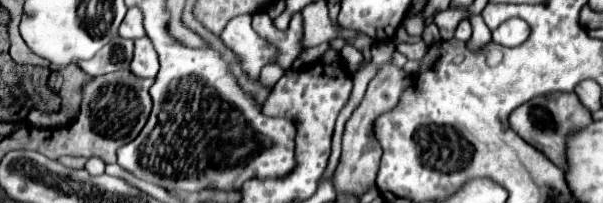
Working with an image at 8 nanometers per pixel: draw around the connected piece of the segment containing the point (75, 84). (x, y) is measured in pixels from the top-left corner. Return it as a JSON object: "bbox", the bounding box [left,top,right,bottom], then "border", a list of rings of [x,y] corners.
{"bbox":[27,63,91,127],"border":[[[75,63],[53,71],[49,75],[49,85],[53,81],[53,91],[61,97],[61,109],[57,113],[41,113],[41,111],[29,111],[27,121],[35,127],[61,127],[67,125],[69,121],[73,121],[77,117],[79,111],[79,95],[81,95],[81,87],[85,81],[89,81],[91,77],[85,75]]]}

